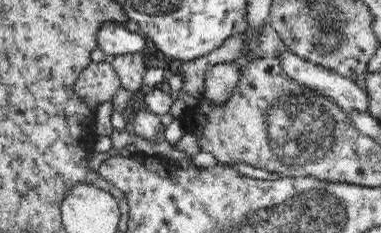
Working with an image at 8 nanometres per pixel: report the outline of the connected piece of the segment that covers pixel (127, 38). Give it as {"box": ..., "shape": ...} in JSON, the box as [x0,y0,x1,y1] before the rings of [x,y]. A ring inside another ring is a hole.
{"box":[97,21,145,56],"shape":[[[116,21],[103,22],[97,33],[97,48],[114,56],[140,53],[145,48],[145,42],[140,33],[130,32],[124,23]]]}

